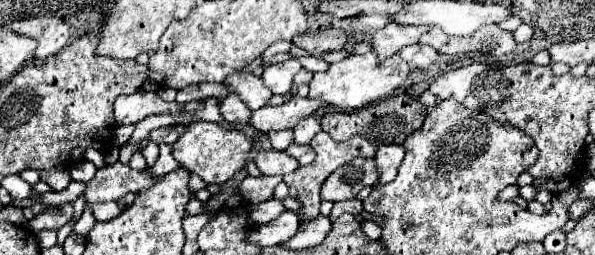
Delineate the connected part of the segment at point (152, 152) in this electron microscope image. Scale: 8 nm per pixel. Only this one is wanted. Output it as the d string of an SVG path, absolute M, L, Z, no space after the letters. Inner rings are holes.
M149 141L149 145L141 151L141 155L145 157L147 165L149 165L149 167L153 167L153 165L155 165L155 161L157 161L157 157L159 157L159 143Z

